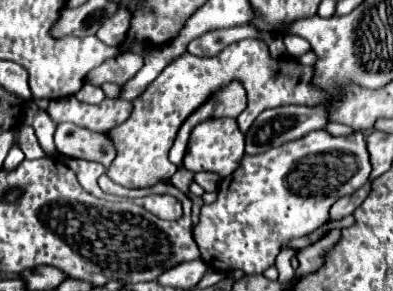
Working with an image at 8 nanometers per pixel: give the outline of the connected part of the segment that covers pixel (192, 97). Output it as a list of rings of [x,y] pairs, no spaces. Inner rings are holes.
[[[256,38],[240,40],[236,44],[226,46],[214,58],[198,58],[184,52],[182,56],[174,58],[136,100],[132,100],[134,108],[130,118],[118,128],[104,132],[104,136],[116,148],[116,158],[106,174],[116,184],[126,188],[150,188],[170,180],[170,176],[178,170],[178,166],[174,166],[168,160],[168,152],[172,148],[180,124],[202,102],[206,102],[206,98],[212,92],[216,92],[234,78],[242,80],[248,92],[248,108],[238,116],[238,126],[242,132],[250,128],[250,124],[256,120],[256,116],[262,110],[278,108],[282,104],[314,106],[324,102],[324,92],[320,92],[310,84],[312,68],[304,68],[296,64],[292,58],[272,60],[268,46],[262,40]]]

